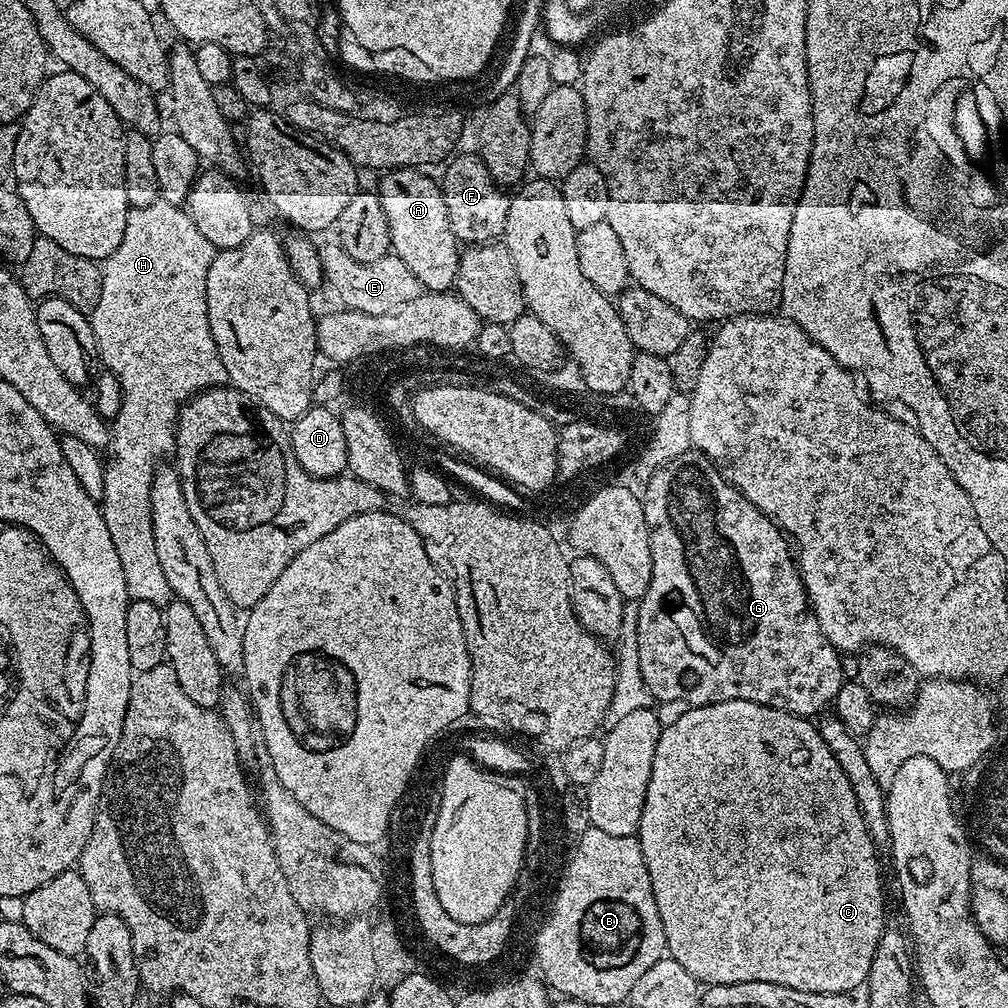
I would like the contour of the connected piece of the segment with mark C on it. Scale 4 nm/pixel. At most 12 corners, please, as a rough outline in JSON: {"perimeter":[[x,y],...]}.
{"perimeter":[[811,719],[661,727],[638,833],[704,986],[867,981],[878,849]]}

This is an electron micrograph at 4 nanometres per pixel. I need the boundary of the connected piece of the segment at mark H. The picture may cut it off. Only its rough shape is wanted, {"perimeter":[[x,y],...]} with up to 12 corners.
{"perimeter":[[129,208],[90,313],[122,386],[102,511],[126,590],[170,596],[150,486],[197,392],[228,384],[217,251]]}

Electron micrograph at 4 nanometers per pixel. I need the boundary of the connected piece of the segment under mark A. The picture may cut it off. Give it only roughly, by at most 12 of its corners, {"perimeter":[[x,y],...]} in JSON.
{"perimeter":[[381,175],[391,251],[421,289],[456,283],[462,248],[440,185]]}

